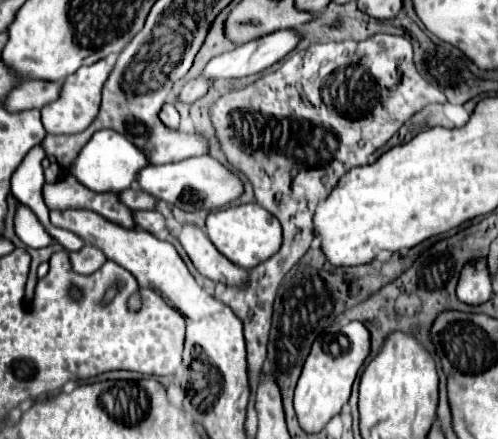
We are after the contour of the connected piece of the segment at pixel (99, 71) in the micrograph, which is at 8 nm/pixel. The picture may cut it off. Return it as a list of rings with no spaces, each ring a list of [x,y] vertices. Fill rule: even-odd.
[[[105,58],[91,66],[83,66],[81,70],[77,70],[77,74],[73,74],[71,78],[65,78],[59,98],[41,110],[43,126],[47,134],[75,134],[75,132],[85,130],[99,112],[101,86],[105,84],[105,78],[109,76],[111,70],[113,70],[113,62]]]

